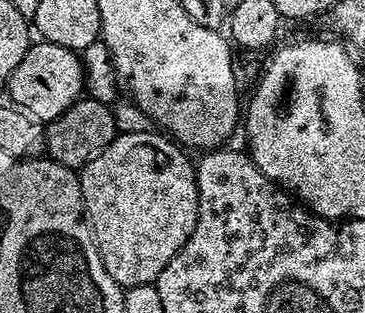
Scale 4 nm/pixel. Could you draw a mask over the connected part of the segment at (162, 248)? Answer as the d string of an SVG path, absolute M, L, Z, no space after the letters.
M159 131L121 132L106 150L79 169L86 219L100 252L102 266L106 266L106 274L110 274L121 289L155 284L162 270L166 270L166 262L182 250L194 230L198 218L198 186L196 169L187 155L189 153L181 145Z

